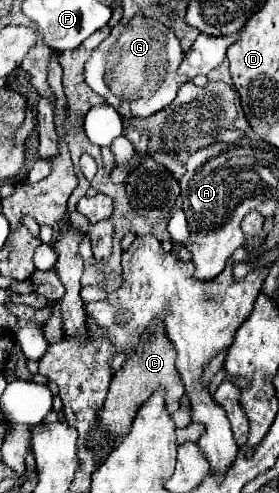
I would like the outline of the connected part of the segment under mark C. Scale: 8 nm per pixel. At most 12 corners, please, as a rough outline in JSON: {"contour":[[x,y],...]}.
{"contour":[[163,325],[115,371],[99,419],[121,439],[159,387],[179,409],[181,371]]}

